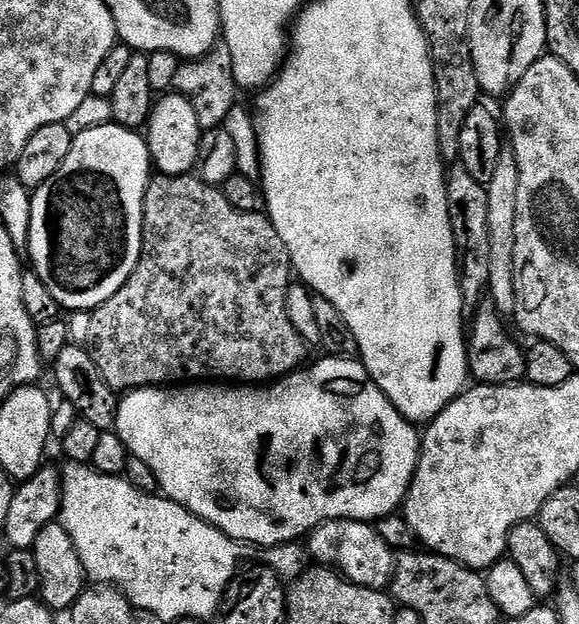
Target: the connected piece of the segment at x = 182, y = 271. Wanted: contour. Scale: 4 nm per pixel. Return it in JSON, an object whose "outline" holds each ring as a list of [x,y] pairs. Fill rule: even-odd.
{"outline":[[[156,174],[147,185],[145,201],[143,202],[143,248],[141,257],[125,285],[109,297],[100,307],[90,312],[91,343],[89,350],[93,361],[97,361],[97,369],[101,369],[101,377],[116,393],[139,391],[142,387],[161,387],[164,385],[179,385],[184,381],[230,381],[235,385],[266,385],[276,379],[299,370],[308,362],[309,344],[303,340],[301,333],[293,329],[293,321],[289,321],[289,313],[285,305],[285,297],[289,285],[293,281],[291,254],[281,241],[281,233],[259,211],[242,211],[233,209],[218,187],[209,185],[199,179],[198,174],[160,175]]]}

